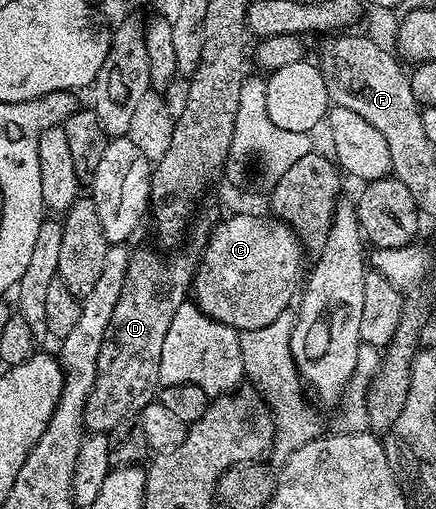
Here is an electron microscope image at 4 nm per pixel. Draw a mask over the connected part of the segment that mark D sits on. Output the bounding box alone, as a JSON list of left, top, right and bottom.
[83,248,197,434]

